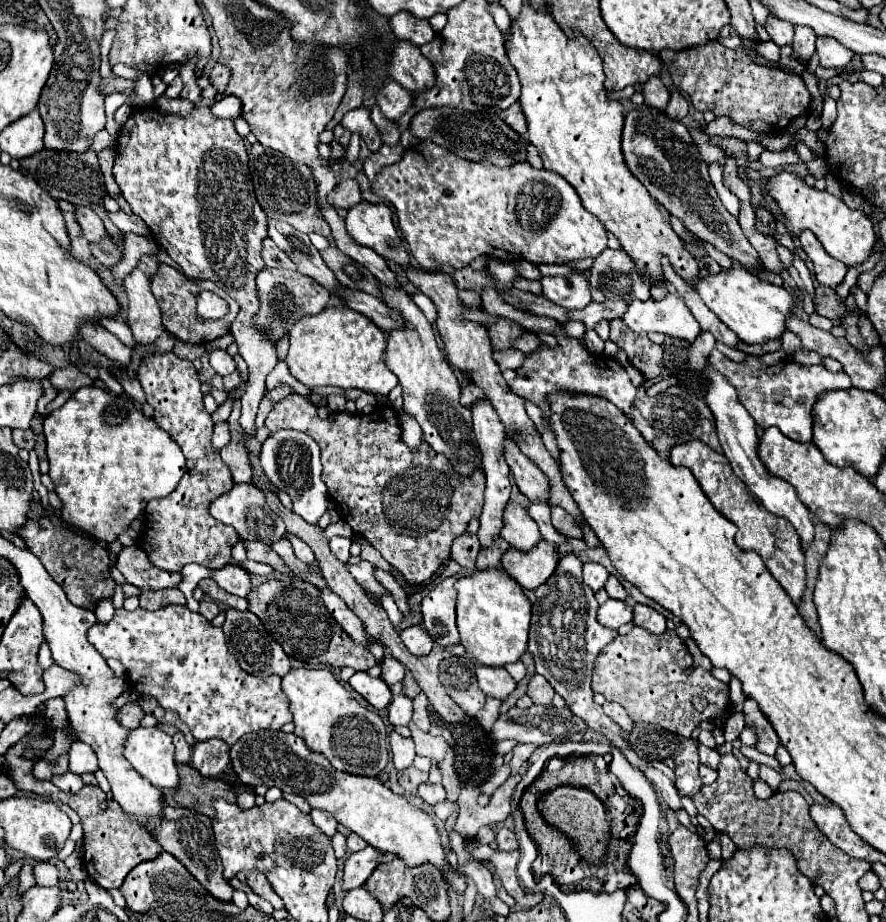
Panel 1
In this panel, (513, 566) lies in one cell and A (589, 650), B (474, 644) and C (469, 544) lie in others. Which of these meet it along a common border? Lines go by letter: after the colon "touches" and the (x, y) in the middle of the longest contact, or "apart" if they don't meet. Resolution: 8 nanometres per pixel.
A: touches (550, 574)
B: touches (512, 578)
C: apart

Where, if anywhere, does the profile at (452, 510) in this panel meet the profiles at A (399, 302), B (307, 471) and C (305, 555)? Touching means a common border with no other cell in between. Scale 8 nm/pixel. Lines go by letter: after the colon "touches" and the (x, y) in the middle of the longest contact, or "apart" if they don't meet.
A: touches (449, 461)
B: touches (319, 454)
C: apart

